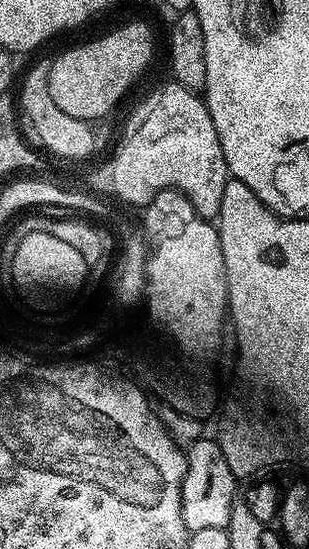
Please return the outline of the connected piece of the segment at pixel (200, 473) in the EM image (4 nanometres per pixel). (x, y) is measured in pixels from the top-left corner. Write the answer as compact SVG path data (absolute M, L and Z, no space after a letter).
M201 439L189 447L182 480L182 514L187 530L195 533L207 527L226 528L232 515L232 503L236 500L237 484L239 482L232 467L228 467L228 459L224 459L224 451L217 440Z

